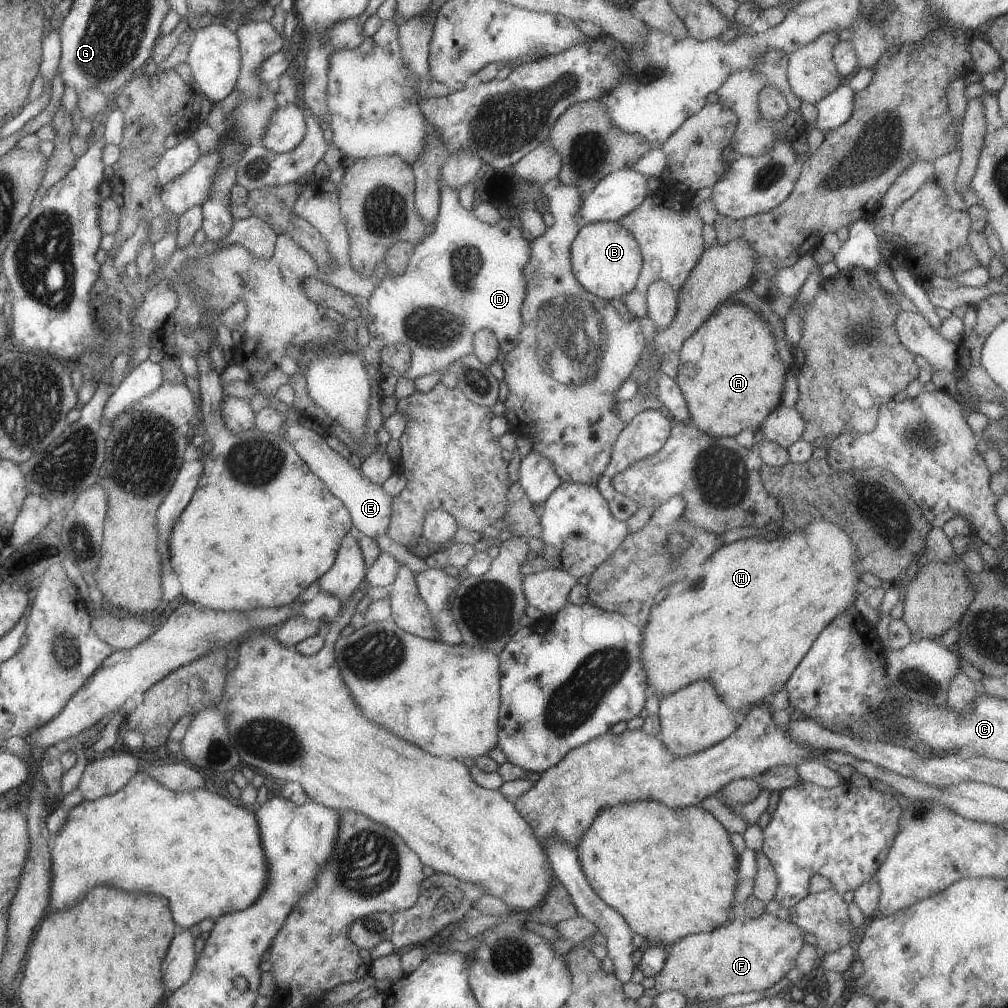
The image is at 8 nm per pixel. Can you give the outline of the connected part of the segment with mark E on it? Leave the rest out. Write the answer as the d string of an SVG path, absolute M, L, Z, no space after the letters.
M284 420L284 434L293 445L295 452L299 454L309 470L329 488L329 492L343 502L347 509L352 525L365 536L375 538L385 534L389 520L391 520L391 497L386 494L380 484L369 482L365 476L361 476L358 468L349 464L349 459L332 450L324 440L324 436L299 424L298 421Z

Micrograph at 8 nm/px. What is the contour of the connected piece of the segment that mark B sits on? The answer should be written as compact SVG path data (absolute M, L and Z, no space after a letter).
M617 221L582 223L570 244L570 263L577 282L589 294L605 300L631 292L643 264L637 241Z

